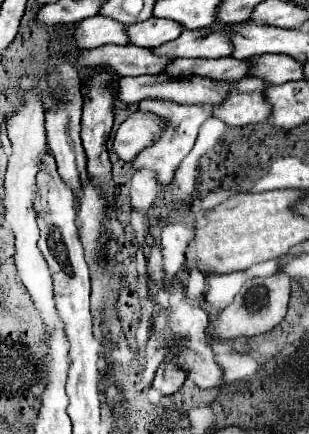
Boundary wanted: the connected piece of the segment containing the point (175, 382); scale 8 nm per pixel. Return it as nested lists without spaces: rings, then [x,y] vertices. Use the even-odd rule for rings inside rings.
[[[168,353],[168,357],[160,363],[160,367],[156,371],[156,379],[154,379],[152,387],[164,395],[172,395],[182,387],[186,377],[188,377],[188,371],[182,369],[180,365],[176,365],[172,359],[172,353]]]

